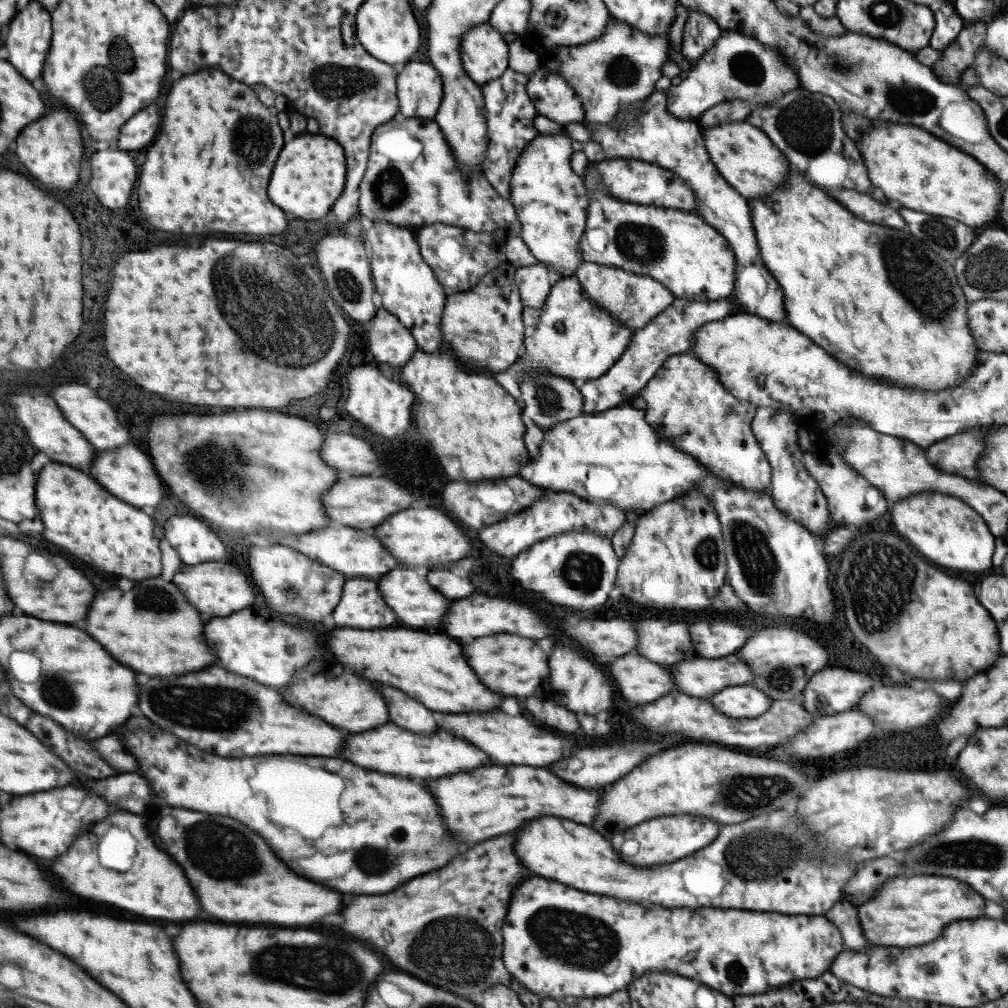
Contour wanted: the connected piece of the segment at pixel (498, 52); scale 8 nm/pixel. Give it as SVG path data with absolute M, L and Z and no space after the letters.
M488 22L464 32L458 51L465 74L477 85L496 79L508 67L508 44Z

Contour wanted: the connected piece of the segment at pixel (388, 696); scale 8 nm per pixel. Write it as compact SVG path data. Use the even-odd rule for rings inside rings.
M381 688L381 696L387 700L387 712L389 712L389 722L415 732L415 734L431 734L435 732L435 718L433 712L425 706L421 706L419 702L413 702L411 698L407 698L403 692L395 690L395 688Z

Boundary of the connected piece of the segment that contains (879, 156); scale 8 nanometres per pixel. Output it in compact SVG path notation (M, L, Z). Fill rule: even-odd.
M875 122L877 128L861 136L859 150L871 184L879 188L887 200L895 200L917 212L953 218L971 228L983 226L997 216L995 206L999 206L1001 194L997 184L993 188L993 176L987 170L983 170L981 180L981 164L977 160L919 128L885 124L889 122Z

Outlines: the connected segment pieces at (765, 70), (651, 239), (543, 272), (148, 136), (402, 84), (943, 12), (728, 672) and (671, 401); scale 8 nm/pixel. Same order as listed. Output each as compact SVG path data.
M722 29L720 32L719 38L715 41L715 44L705 51L705 54L693 65L686 65L685 70L682 74L682 78L678 85L671 85L667 91L666 95L666 111L675 118L679 120L691 120L696 121L697 117L705 112L708 108L719 104L720 102L725 102L726 100L743 100L748 102L751 108L758 106L758 104L773 104L780 96L783 96L786 92L791 92L796 88L800 87L800 80L796 70L793 65L788 65L786 60L782 57L782 54L777 49L772 49L771 47L766 47L764 44L761 44L757 39L753 37L743 36L741 33L735 31L728 31Z
M585 167L581 178L588 196L585 226L578 242L583 261L649 276L660 282L676 298L705 302L725 299L731 294L736 265L734 254L727 241L701 220L698 214L673 208L621 202L602 190L601 177L598 176L596 168Z
M540 264L516 267L514 272L521 304L527 308L539 309L543 306L552 281L548 270Z
M145 106L137 114L133 114L117 134L117 148L119 150L139 150L155 138L159 128L159 114L155 106Z
M423 60L407 62L396 76L398 111L404 117L432 119L443 96L437 71Z
M942 2L933 7L934 27L928 46L933 50L944 49L966 23L955 12L952 6Z
M736 653L717 660L683 660L669 670L677 690L695 698L711 696L721 688L752 682L752 670Z
M689 352L669 356L653 374L651 380L638 392L645 402L644 420L659 436L668 440L681 452L692 456L713 476L747 491L768 492L770 464L750 429L755 407L731 396L717 381L714 370L701 363Z

